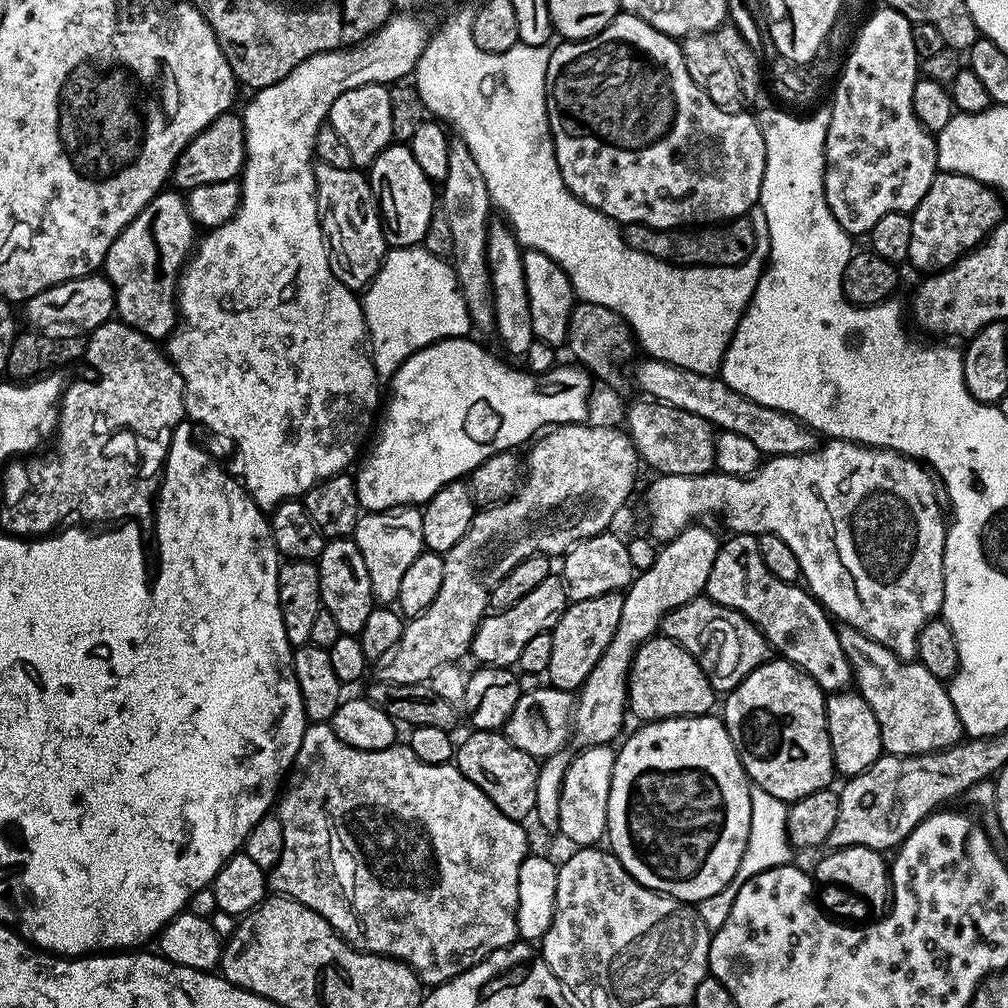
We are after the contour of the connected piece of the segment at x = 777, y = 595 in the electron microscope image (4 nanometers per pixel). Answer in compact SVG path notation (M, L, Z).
M732 534L727 538L729 540L725 539L720 545L714 566L710 566L707 599L741 612L760 629L769 645L780 651L777 653L783 659L801 668L825 693L847 689L854 680L852 664L842 650L837 627L832 626L833 621L825 612L824 605L799 583L787 584L766 570L757 537Z

